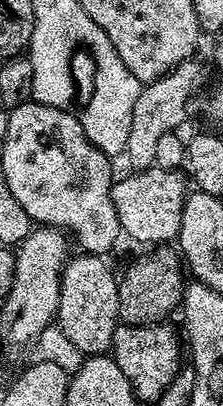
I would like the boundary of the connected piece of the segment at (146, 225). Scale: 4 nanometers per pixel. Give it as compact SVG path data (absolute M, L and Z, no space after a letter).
M153 166L144 172L133 171L128 174L132 176L124 176L121 180L119 177L112 185L112 201L121 233L140 244L148 244L144 246L164 246L179 237L184 197L190 191L183 171L171 172L160 167Z

